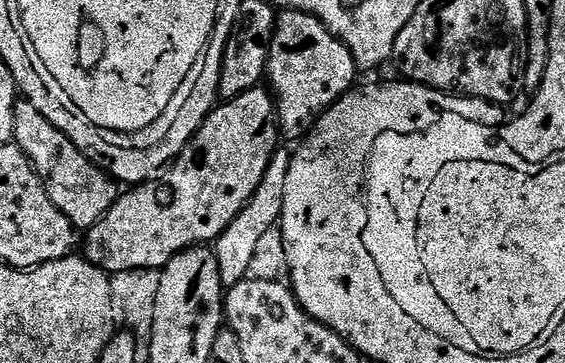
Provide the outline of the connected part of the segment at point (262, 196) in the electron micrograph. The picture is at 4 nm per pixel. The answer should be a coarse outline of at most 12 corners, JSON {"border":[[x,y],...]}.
{"border":[[278,145],[259,188],[212,243],[219,280],[250,277],[281,221],[293,150]]}

